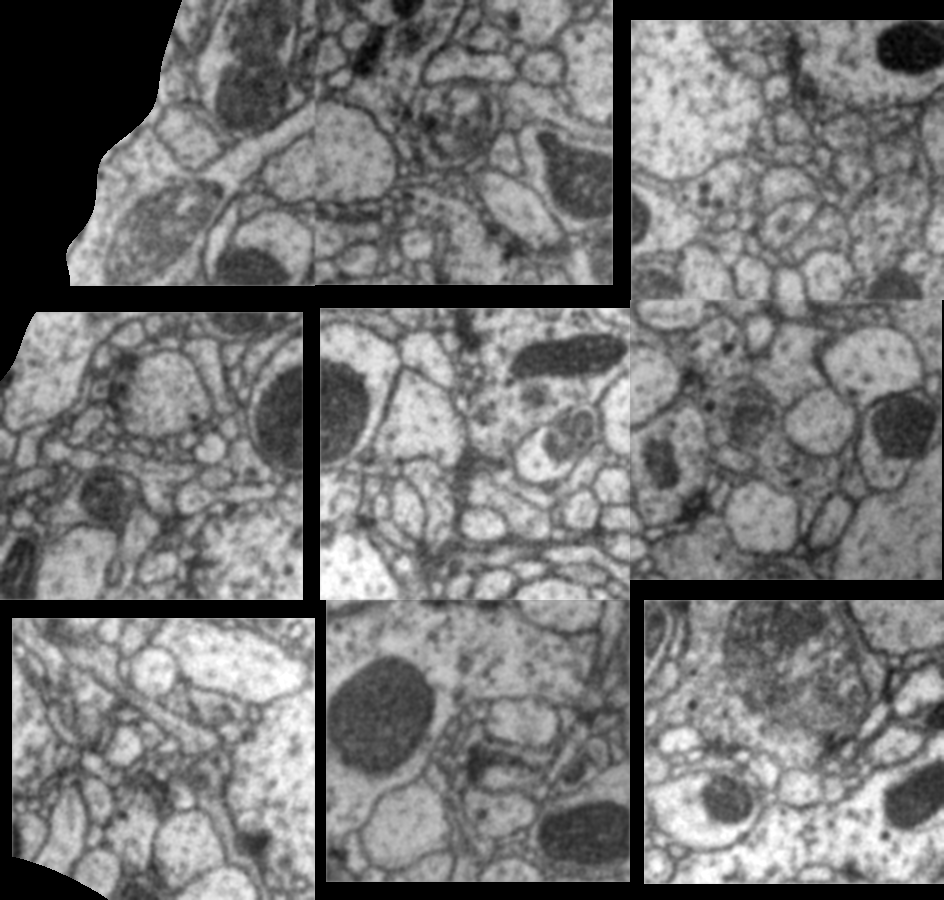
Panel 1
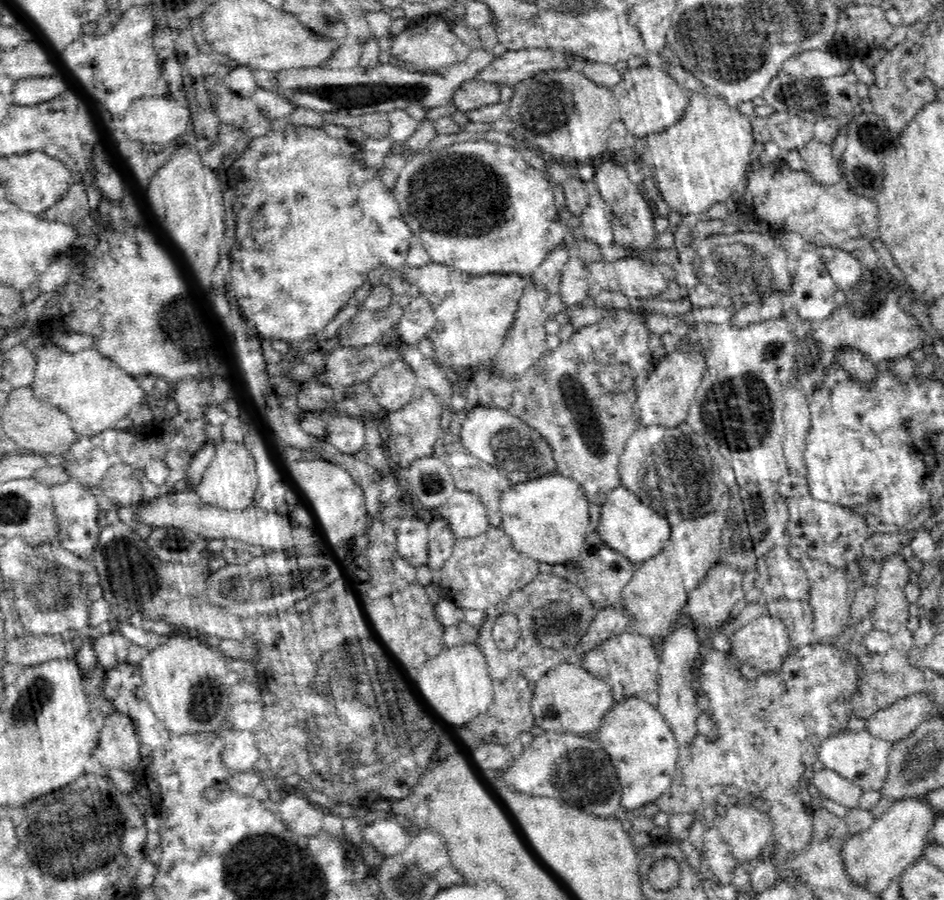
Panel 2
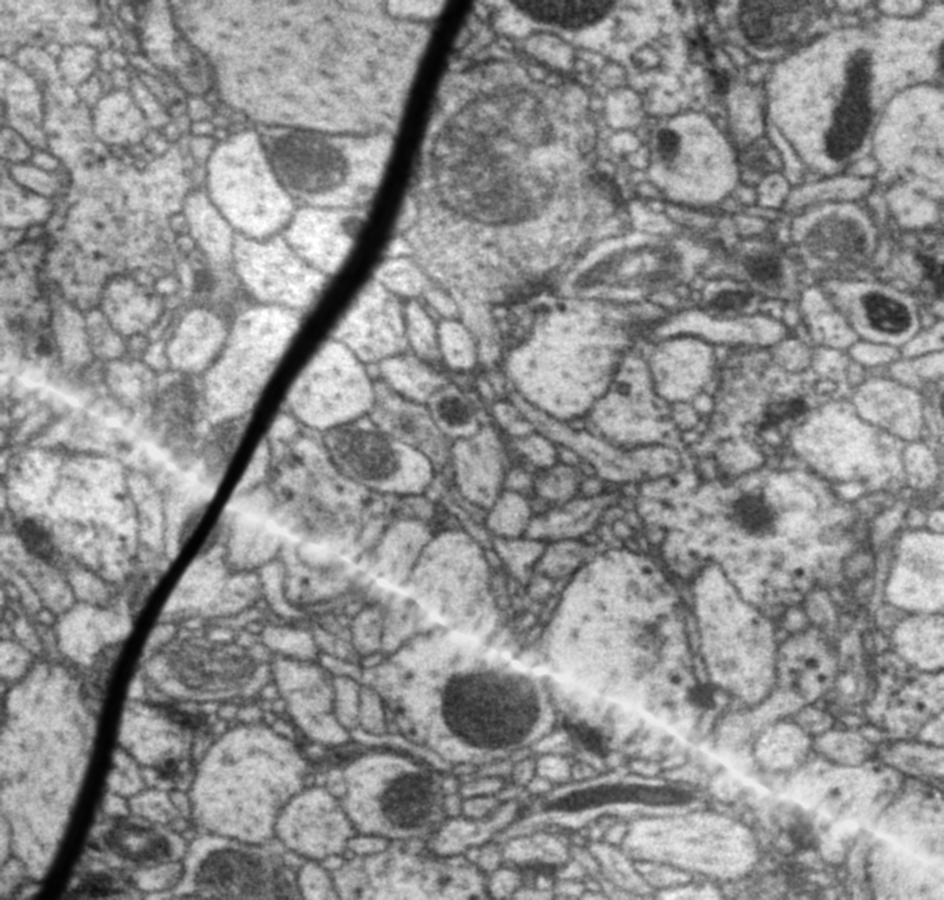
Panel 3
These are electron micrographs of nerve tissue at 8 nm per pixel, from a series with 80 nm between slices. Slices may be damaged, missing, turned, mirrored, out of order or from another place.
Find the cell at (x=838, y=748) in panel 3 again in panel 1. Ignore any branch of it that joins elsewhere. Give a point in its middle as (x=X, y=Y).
(x=126, y=745)

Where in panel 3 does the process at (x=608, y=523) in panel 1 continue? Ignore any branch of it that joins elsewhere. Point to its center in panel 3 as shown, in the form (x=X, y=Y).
(x=419, y=328)

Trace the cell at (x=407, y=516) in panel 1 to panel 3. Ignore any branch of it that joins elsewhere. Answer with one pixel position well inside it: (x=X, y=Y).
(x=559, y=561)

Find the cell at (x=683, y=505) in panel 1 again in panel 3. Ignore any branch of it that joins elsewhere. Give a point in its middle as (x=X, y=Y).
(x=369, y=323)

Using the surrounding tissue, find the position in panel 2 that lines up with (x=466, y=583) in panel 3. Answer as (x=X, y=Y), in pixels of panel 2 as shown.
(x=453, y=318)

